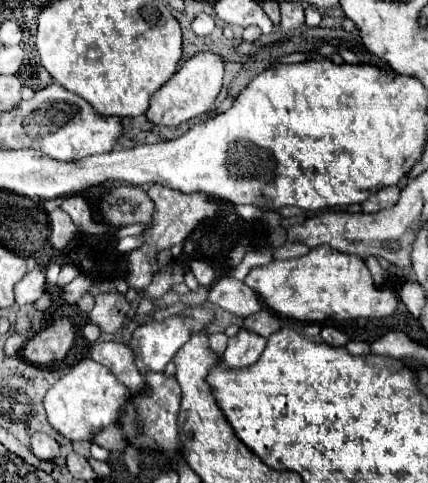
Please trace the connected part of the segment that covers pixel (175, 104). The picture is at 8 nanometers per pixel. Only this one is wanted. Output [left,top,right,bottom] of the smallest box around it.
[146,52,224,126]

